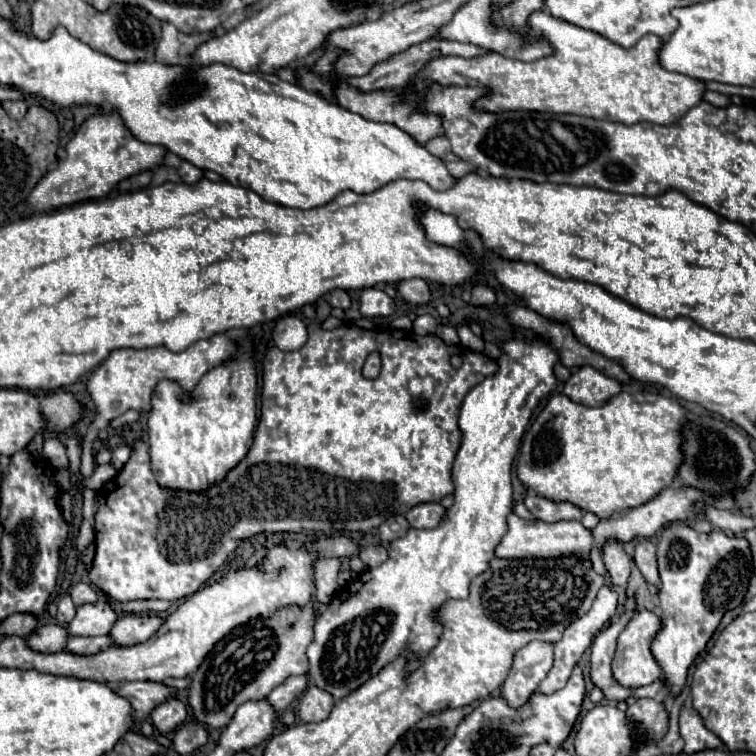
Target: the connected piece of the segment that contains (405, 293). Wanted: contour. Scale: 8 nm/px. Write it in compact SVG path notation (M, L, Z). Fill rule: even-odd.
M407 279L407 281L401 281L399 287L397 287L399 295L409 301L409 303L417 303L417 305L423 305L429 301L431 293L429 293L429 287L423 279Z

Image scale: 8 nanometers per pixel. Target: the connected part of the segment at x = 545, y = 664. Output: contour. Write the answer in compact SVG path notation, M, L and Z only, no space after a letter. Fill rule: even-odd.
M531 641L531 643L527 643L523 649L519 649L515 653L513 669L511 669L509 677L503 683L501 697L505 697L511 707L521 707L535 693L535 689L547 677L551 667L553 667L553 645L545 643L545 641Z

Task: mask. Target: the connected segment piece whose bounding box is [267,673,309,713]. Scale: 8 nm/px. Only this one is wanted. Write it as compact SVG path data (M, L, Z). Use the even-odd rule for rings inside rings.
M293 675L289 677L285 683L281 683L279 687L275 687L271 693L269 693L269 701L271 705L275 707L277 713L283 713L303 691L305 687L309 685L309 675Z

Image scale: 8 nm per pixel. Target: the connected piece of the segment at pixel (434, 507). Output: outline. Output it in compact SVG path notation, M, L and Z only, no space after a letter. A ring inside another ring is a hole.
M421 503L415 505L405 517L413 529L431 529L439 525L439 519L445 515L445 507L441 503Z

